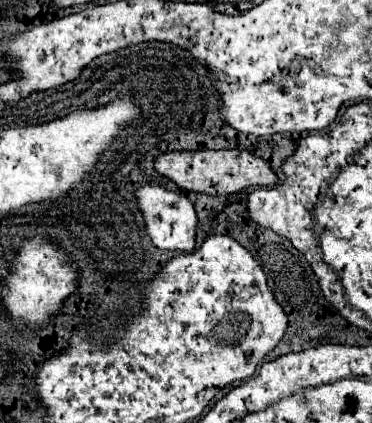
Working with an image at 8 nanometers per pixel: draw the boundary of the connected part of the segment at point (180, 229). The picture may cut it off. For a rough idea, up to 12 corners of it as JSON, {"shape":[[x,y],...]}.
{"shape":[[160,186],[136,190],[148,236],[162,250],[192,252],[192,202]]}

